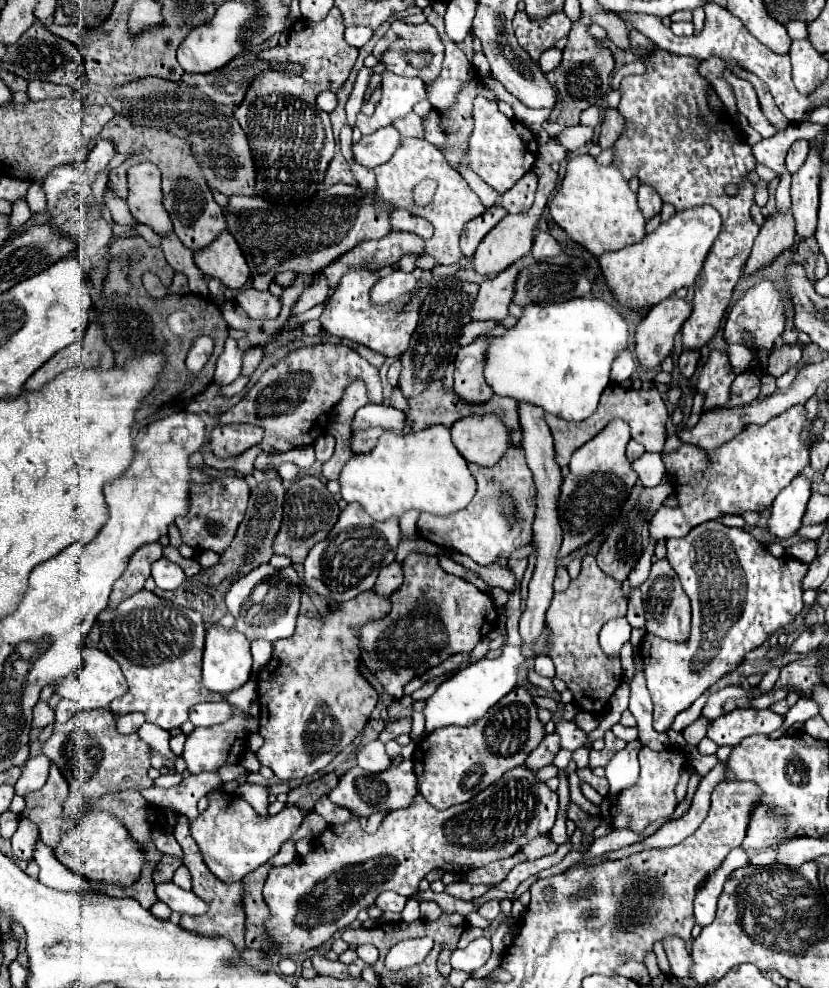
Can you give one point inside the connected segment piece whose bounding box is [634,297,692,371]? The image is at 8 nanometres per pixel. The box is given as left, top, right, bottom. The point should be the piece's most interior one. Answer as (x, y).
(654, 340)

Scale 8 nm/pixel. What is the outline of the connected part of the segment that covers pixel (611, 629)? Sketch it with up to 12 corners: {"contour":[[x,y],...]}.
{"contour":[[626,617],[610,619],[600,631],[606,653],[618,653],[630,639]]}

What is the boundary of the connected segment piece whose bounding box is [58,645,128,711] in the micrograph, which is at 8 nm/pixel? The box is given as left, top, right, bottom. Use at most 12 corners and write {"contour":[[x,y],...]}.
{"contour":[[82,647],[80,675],[58,695],[80,709],[108,709],[128,683],[108,653]]}

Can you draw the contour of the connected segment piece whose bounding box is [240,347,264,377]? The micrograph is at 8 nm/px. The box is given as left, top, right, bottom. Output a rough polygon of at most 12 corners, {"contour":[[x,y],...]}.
{"contour":[[254,347],[244,353],[242,373],[250,377],[258,363],[264,351],[254,351]]}

